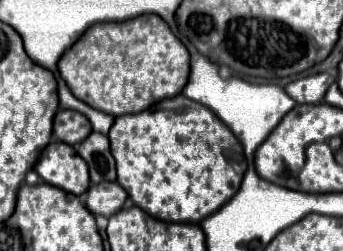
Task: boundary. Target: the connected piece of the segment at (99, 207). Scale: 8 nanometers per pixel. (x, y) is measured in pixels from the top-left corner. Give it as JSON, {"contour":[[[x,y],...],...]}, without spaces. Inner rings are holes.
{"contour":[[[118,182],[94,184],[86,192],[86,208],[94,216],[98,216],[98,214],[112,216],[120,208],[124,208],[126,202],[128,202],[128,194],[124,192],[124,188],[120,188]]]}

